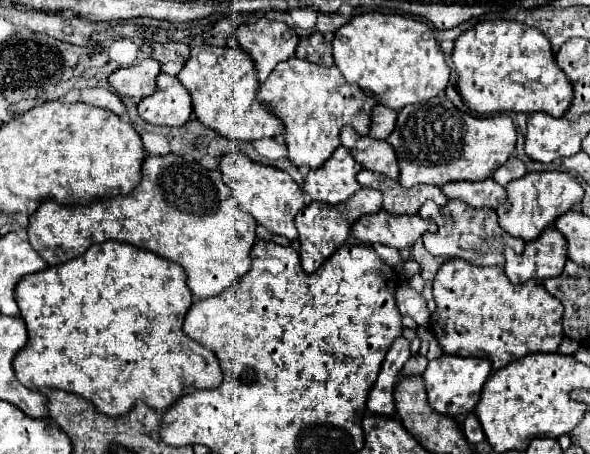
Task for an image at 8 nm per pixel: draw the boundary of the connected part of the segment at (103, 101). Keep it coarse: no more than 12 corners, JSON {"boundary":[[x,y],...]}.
{"boundary":[[83,89],[81,101],[109,109],[127,111],[119,95],[107,89]]}

